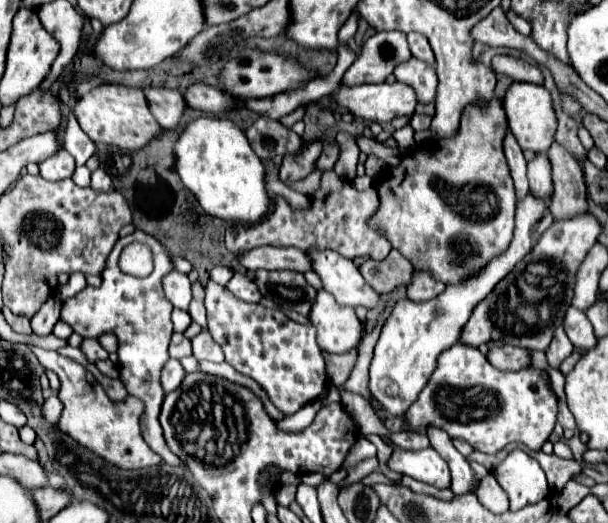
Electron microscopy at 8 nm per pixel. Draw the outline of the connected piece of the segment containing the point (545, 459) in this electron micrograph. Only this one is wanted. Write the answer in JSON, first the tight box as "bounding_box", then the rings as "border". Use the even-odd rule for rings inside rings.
{"bounding_box":[529,451,581,493],"border":[[[531,451],[529,453],[533,459],[539,461],[539,465],[543,467],[545,475],[547,475],[547,481],[549,481],[549,487],[553,493],[559,493],[565,483],[577,475],[581,471],[581,463],[579,461],[567,461],[567,459],[561,459],[557,455],[545,455],[543,451]]]}

